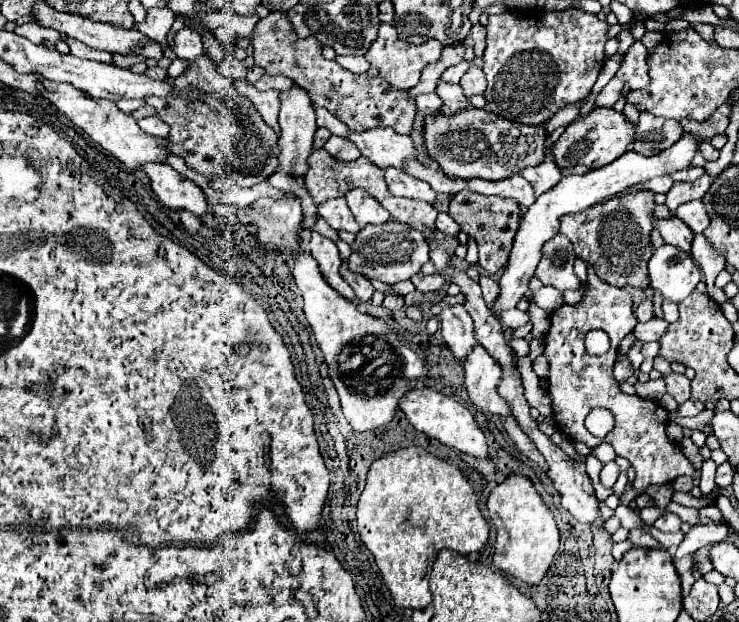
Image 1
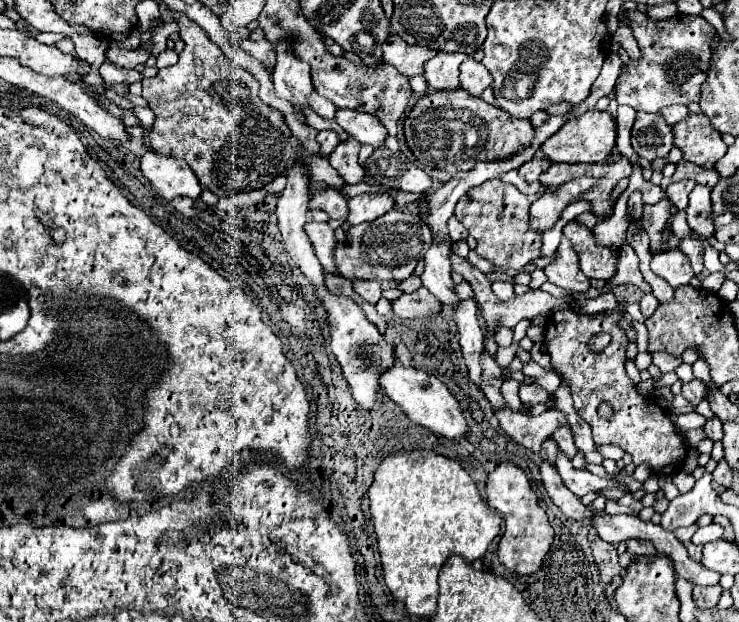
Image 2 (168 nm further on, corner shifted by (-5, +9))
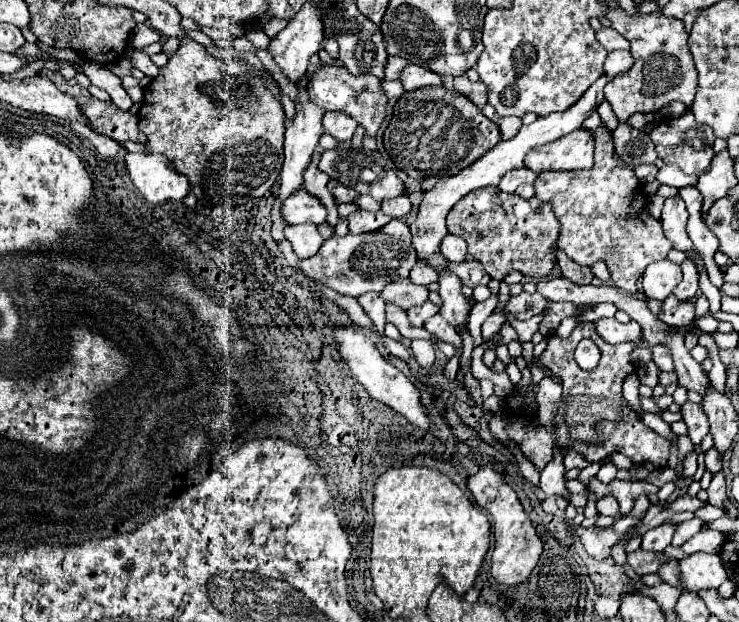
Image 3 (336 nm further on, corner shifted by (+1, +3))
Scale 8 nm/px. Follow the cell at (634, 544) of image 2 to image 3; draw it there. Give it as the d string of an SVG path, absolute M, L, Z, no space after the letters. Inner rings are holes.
M636 550L632 554L628 554L628 566L638 574L638 576L644 576L644 574L652 574L652 572L658 572L658 568L662 564L666 564L670 558L664 554L664 552L644 552L644 550Z

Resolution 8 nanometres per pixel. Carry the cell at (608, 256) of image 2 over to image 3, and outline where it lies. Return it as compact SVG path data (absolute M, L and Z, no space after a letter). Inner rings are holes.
M558 250L556 256L558 256L558 264L560 264L560 268L562 268L562 276L564 276L564 278L568 278L570 282L580 284L580 286L590 284L590 280L592 280L594 276L592 276L592 272L590 272L588 266L576 264L576 262L570 260L562 250Z

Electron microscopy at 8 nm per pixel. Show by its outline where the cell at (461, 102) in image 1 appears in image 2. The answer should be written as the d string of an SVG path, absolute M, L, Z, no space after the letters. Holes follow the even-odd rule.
M438 52L432 60L428 60L428 64L424 66L424 76L428 80L430 90L458 90L460 88L458 66L466 58L468 56L464 56L462 52L454 54Z

